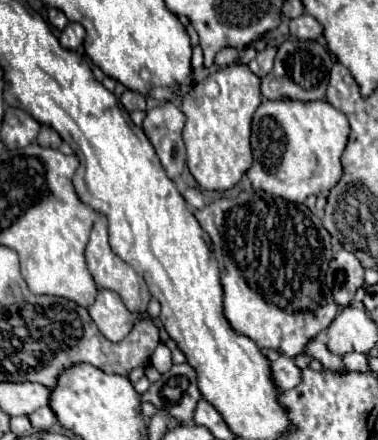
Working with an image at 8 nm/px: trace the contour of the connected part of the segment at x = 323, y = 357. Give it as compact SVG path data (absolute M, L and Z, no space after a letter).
M315 338L311 342L307 342L305 354L311 356L311 358L315 358L315 360L319 360L325 368L331 368L331 370L343 370L345 368L343 362L341 362L341 358L335 358L335 354L331 354L327 350L327 346L323 342L315 340Z

